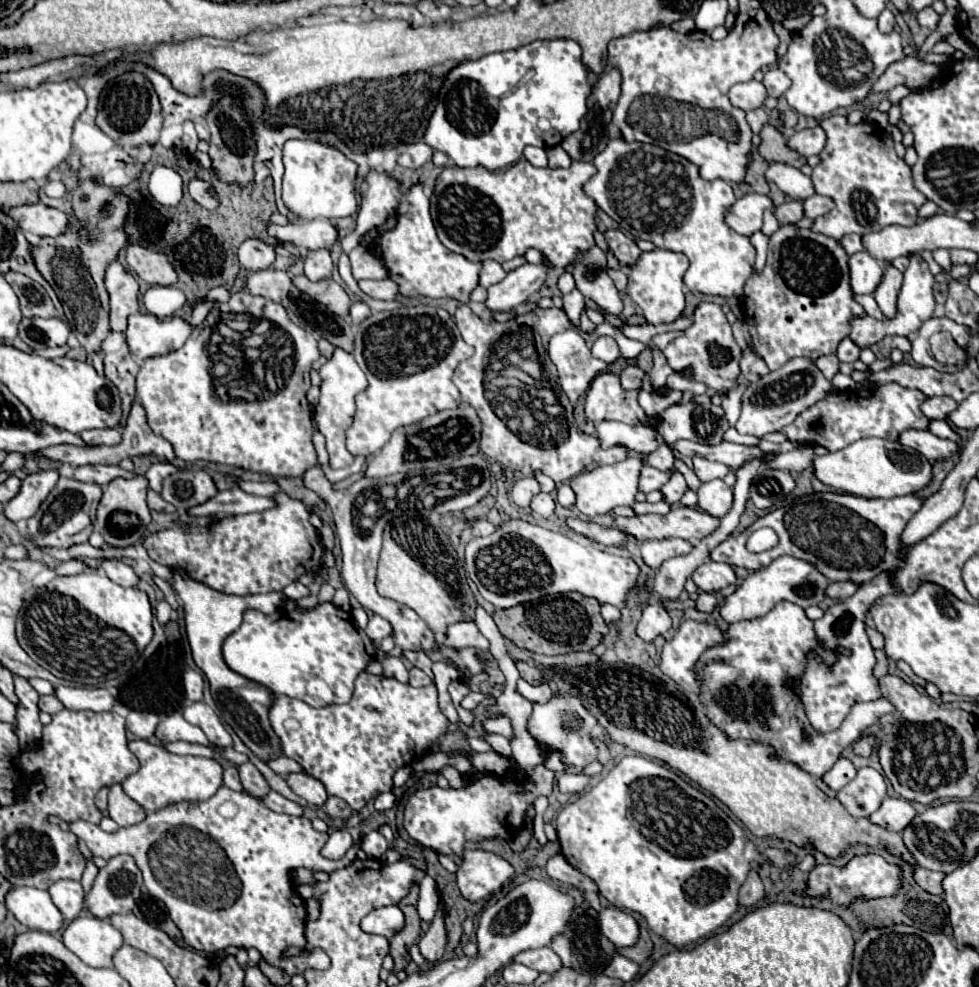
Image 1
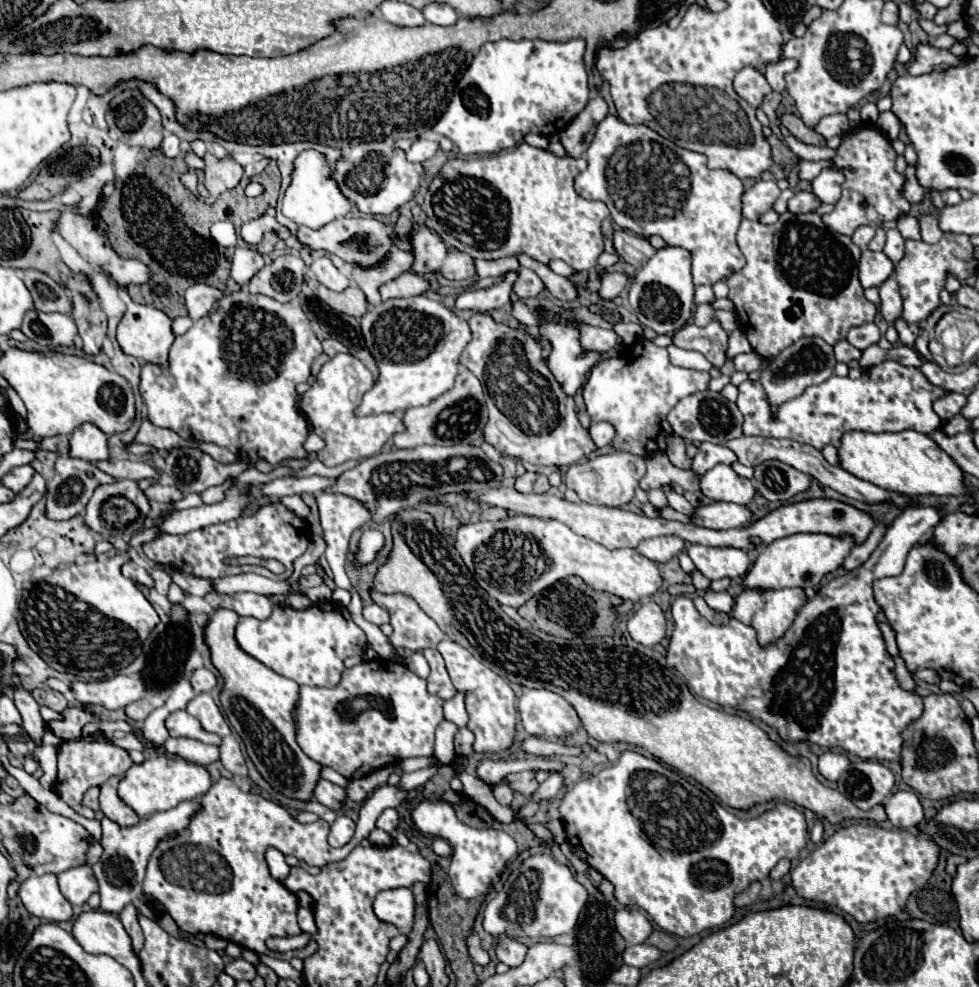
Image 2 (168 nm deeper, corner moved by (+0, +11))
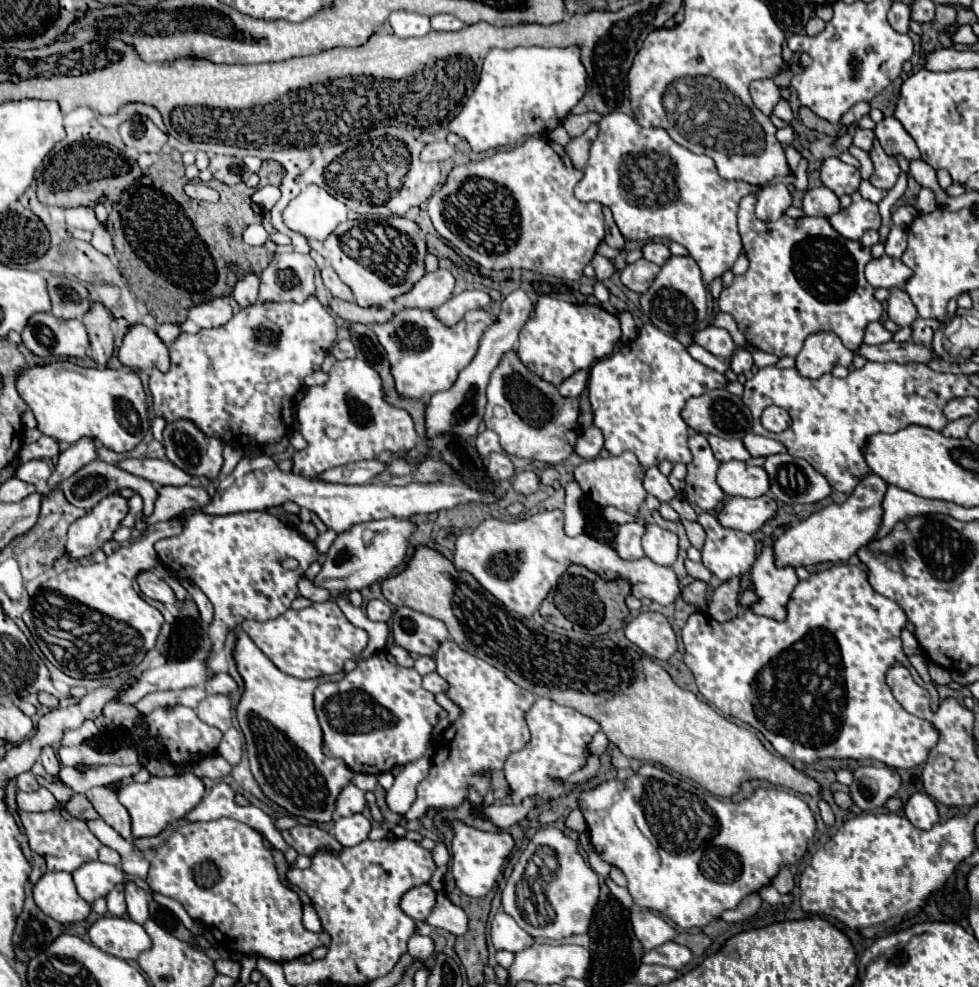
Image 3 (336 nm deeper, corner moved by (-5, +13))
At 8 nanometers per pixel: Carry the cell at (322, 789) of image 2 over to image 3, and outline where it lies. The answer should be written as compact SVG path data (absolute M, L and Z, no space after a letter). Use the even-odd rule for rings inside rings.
M348 785L344 787L344 791L338 797L336 803L336 815L338 817L350 817L354 813L362 813L366 807L366 797L364 791L360 791L356 785Z

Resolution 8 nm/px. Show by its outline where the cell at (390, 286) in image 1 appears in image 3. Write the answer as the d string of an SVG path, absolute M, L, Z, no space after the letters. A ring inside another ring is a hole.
M438 269L434 273L426 273L412 293L406 293L404 297L398 297L396 303L400 307L412 307L412 309L430 309L436 311L440 305L444 305L454 293L454 277L446 269Z

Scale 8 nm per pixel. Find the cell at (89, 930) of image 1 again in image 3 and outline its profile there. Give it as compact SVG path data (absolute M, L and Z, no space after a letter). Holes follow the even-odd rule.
M100 917L88 929L88 935L96 947L126 961L136 961L142 951L152 947L144 927L130 917Z

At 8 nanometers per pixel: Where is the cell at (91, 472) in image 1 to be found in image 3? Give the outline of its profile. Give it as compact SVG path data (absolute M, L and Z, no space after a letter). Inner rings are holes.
M124 459L120 461L120 467L128 473L134 473L142 479L148 479L156 483L158 487L164 485L188 485L192 481L192 475L176 467L172 461L160 461L160 459Z

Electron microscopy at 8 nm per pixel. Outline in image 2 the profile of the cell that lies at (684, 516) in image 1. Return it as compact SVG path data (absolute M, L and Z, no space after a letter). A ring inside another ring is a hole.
M709 503L699 505L691 515L691 521L709 529L735 529L743 527L751 519L751 511L745 505L735 503Z

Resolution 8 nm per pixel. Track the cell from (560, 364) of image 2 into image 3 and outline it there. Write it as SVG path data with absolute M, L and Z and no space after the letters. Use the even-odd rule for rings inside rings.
M580 371L580 373L574 373L572 377L568 377L562 385L560 385L560 395L562 397L580 397L580 393L584 391L586 387L586 381L588 381L588 371Z

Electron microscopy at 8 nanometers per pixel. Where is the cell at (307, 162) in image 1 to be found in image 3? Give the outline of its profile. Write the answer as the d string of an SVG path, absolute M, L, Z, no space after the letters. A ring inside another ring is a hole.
M308 185L286 209L284 223L294 233L306 239L324 241L342 221L346 221L348 209L344 203L336 201L318 185Z

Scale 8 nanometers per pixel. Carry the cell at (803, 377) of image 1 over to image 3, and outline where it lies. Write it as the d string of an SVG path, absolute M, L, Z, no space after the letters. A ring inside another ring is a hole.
M814 333L804 341L802 351L796 355L796 369L804 377L822 377L830 373L834 365L848 367L854 353L846 349L834 333Z

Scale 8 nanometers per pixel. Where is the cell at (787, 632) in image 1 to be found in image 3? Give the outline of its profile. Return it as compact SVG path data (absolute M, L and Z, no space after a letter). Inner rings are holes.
M764 545L752 567L752 583L760 597L756 613L784 619L784 605L798 583L794 567L776 567L772 545Z

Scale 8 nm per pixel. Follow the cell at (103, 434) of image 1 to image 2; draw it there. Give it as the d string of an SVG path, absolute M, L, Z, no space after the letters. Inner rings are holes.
M83 423L71 433L71 457L89 459L91 463L109 457L109 441L107 433L103 433L93 423Z

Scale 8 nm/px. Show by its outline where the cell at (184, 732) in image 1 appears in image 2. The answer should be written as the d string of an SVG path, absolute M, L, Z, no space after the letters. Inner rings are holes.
M187 711L171 713L169 719L165 721L165 727L167 727L171 737L189 737L189 739L197 739L197 741L203 741L203 743L211 743L211 745L219 745L221 743L219 735L203 731L199 719L195 719Z

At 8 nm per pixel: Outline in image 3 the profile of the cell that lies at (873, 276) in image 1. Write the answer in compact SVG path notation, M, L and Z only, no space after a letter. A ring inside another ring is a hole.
M888 255L880 259L872 259L866 265L866 281L872 287L884 287L884 289L902 287L910 277L912 277L912 269L906 267L900 259L892 259Z

